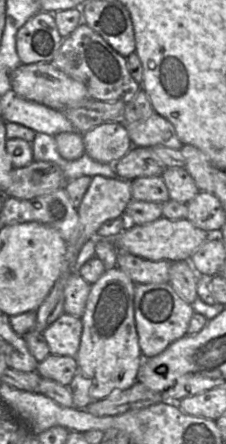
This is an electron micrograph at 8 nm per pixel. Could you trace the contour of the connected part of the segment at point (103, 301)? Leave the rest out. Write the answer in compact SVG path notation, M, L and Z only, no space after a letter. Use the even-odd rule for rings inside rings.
M118 267L106 270L91 285L83 324L80 347L76 355L78 372L90 381L92 401L102 400L113 393L132 387L138 382L143 362L134 318L135 283Z

